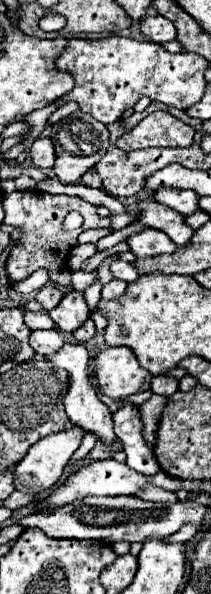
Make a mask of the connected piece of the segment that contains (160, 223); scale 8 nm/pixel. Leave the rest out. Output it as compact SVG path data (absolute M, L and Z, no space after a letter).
M154 198L136 202L136 220L144 226L162 230L178 246L186 246L190 242L190 236L194 234L194 230L186 224L182 214L168 210L168 206L162 206Z

